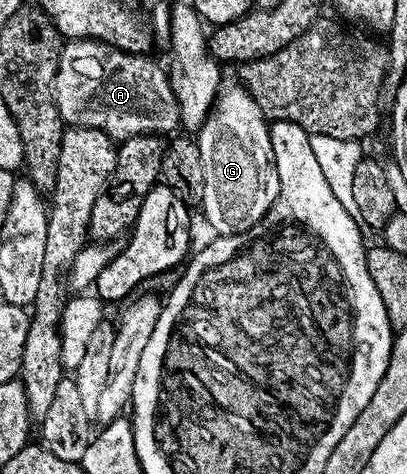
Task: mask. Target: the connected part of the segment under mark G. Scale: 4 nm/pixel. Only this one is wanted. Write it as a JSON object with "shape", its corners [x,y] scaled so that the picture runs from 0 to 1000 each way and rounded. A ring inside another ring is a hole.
{"shape":[[[572,175],[560,184],[543,186],[526,228],[501,249],[486,278],[496,357],[506,361],[496,441],[521,456],[521,475],[541,496],[627,485],[688,409],[688,371],[658,283],[661,257],[597,179]]]}

